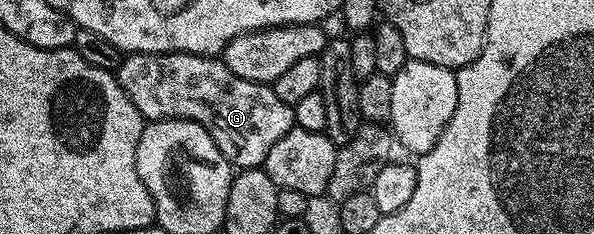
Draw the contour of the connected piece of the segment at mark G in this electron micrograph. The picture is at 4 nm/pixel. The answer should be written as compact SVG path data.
M188 52L127 54L118 65L116 77L143 119L159 122L162 118L187 118L199 122L238 170L261 167L272 152L272 144L295 127L294 107L276 96L273 85L240 80L236 72L228 72L218 56Z

